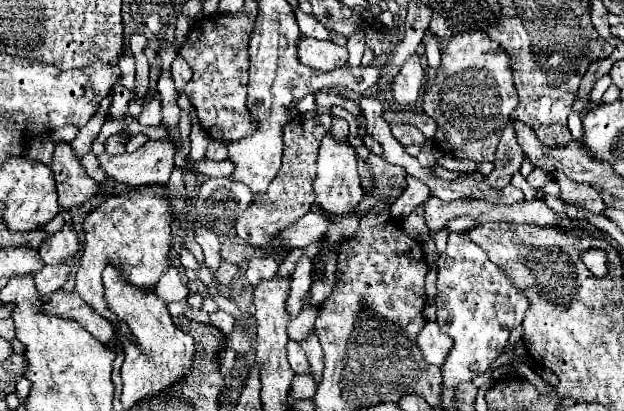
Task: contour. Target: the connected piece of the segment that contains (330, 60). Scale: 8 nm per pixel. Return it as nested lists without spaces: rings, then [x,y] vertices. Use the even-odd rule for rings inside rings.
[[[304,38],[298,42],[298,56],[300,62],[318,72],[332,72],[336,68],[348,66],[348,50],[330,40]]]

